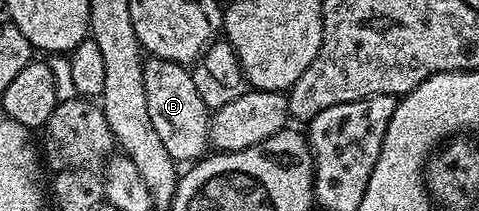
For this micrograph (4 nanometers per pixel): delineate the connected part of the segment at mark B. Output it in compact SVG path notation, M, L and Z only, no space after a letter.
M148 58L143 65L145 73L145 101L149 104L149 118L153 120L153 129L161 137L161 145L169 157L179 165L191 165L208 154L211 141L212 112L201 101L197 85L193 85L190 70L182 63Z

